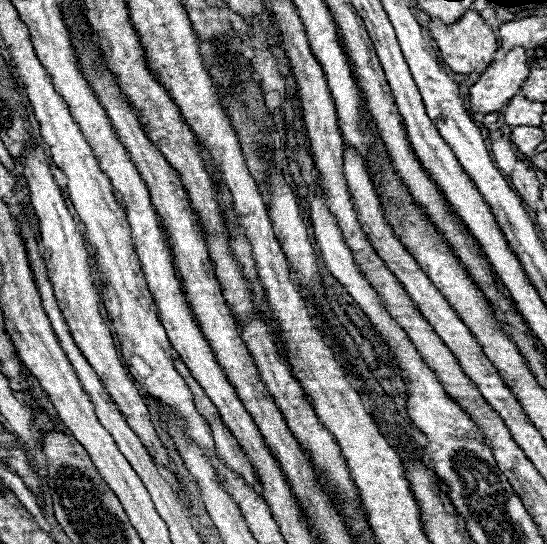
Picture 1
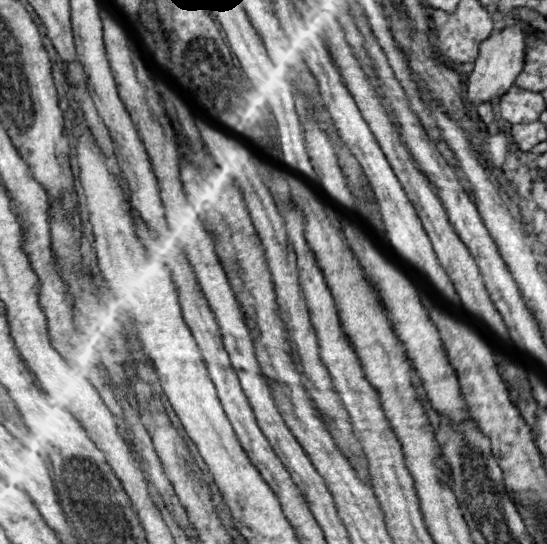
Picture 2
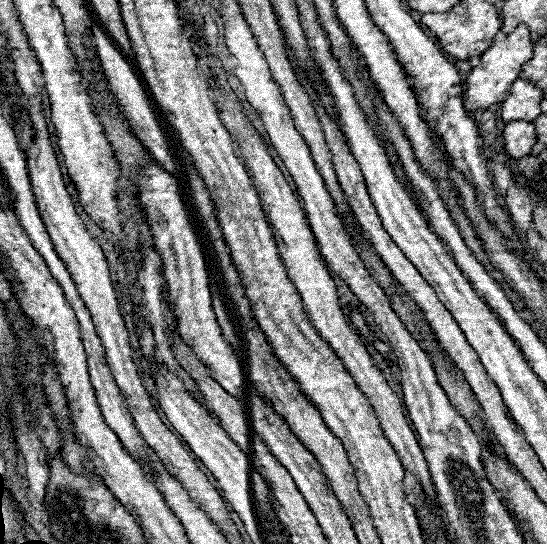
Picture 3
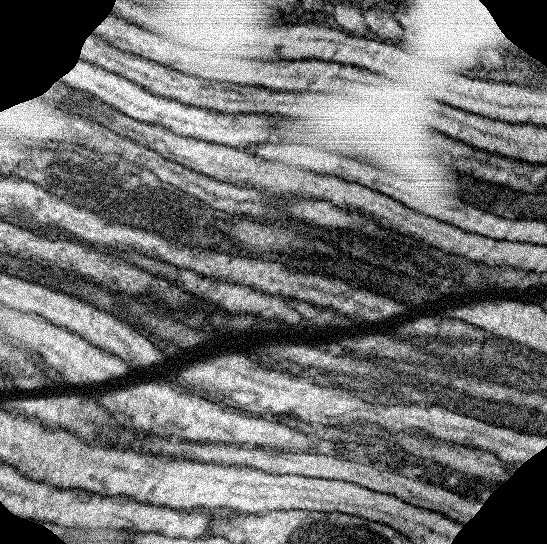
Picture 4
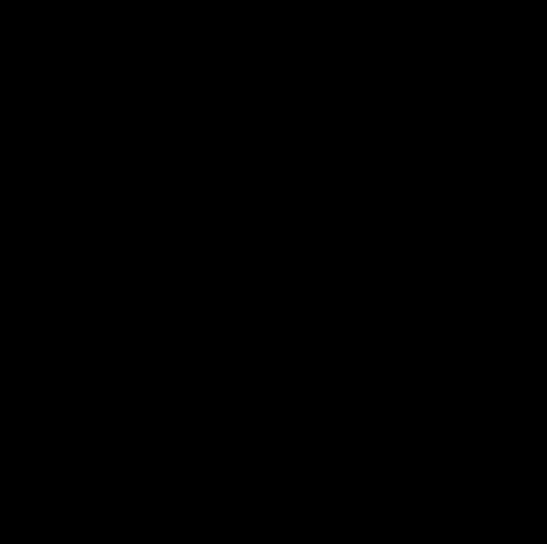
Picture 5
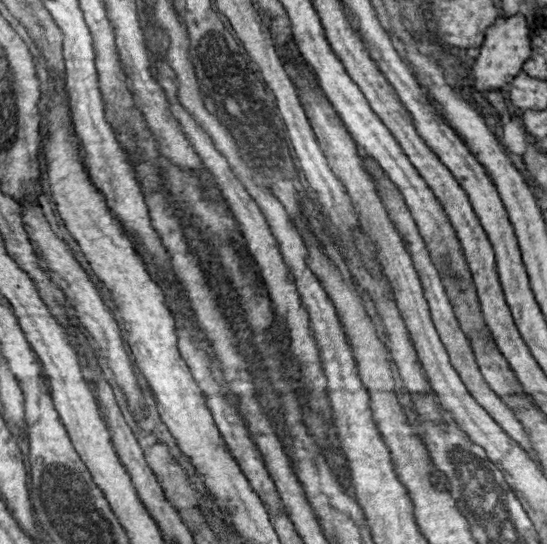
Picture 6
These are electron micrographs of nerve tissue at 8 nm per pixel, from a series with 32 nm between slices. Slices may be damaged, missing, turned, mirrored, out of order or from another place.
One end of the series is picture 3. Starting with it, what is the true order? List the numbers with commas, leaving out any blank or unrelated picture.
3, 1, 4, 6, 2

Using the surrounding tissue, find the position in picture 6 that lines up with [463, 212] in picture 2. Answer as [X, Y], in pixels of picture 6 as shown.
[486, 199]

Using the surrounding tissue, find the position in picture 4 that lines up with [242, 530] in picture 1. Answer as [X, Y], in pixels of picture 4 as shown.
[442, 444]

